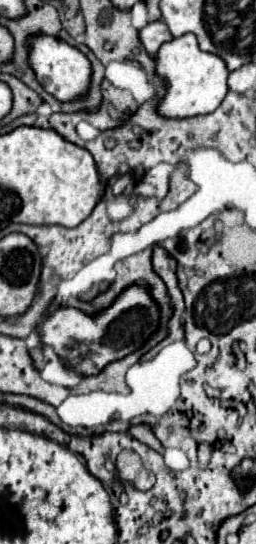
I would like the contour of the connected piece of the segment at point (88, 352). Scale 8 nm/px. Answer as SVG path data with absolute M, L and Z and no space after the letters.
M130 284L108 308L96 312L94 316L72 306L58 306L42 324L38 324L38 334L40 342L52 346L66 368L80 376L94 376L100 374L110 362L122 360L140 350L158 330L158 320L160 306L152 298L150 288L146 284Z

